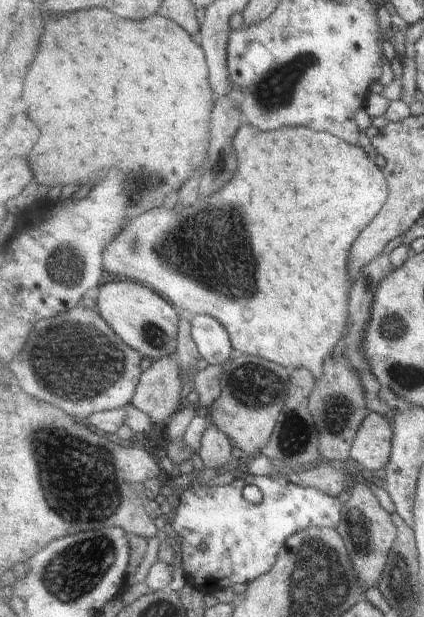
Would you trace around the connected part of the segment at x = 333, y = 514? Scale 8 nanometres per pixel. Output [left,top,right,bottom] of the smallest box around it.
[170,474,345,593]

